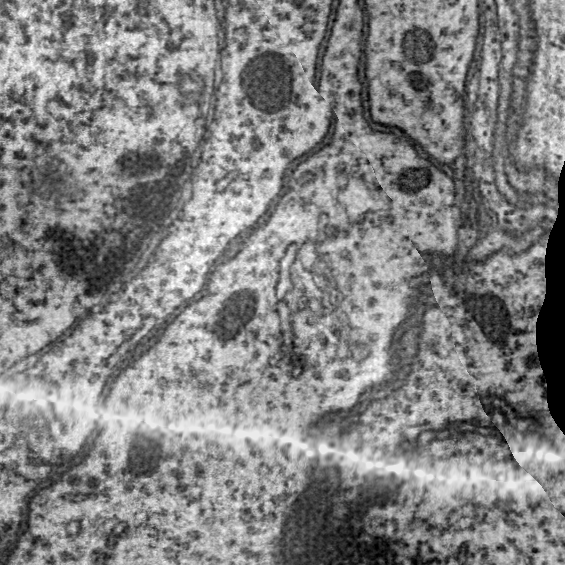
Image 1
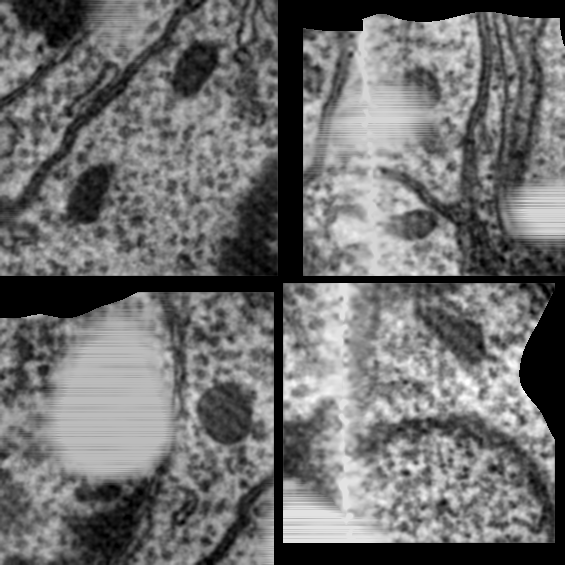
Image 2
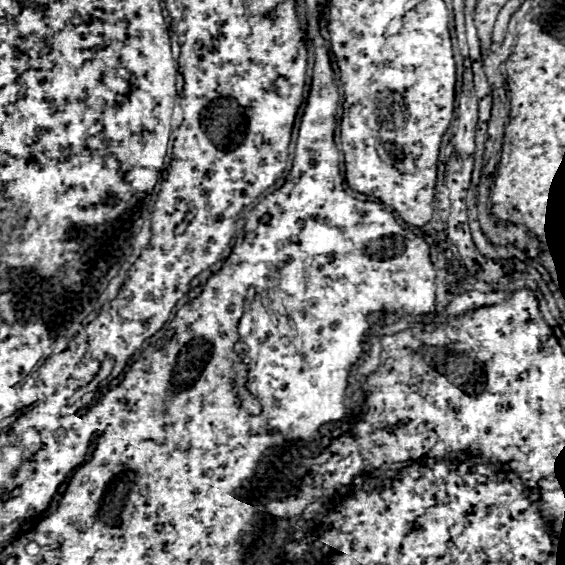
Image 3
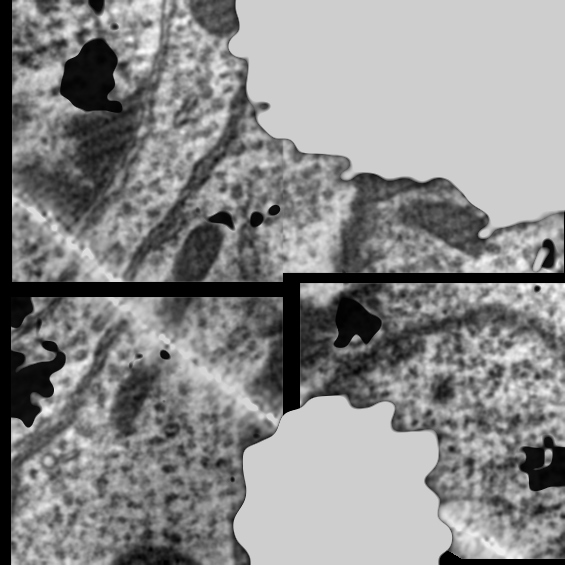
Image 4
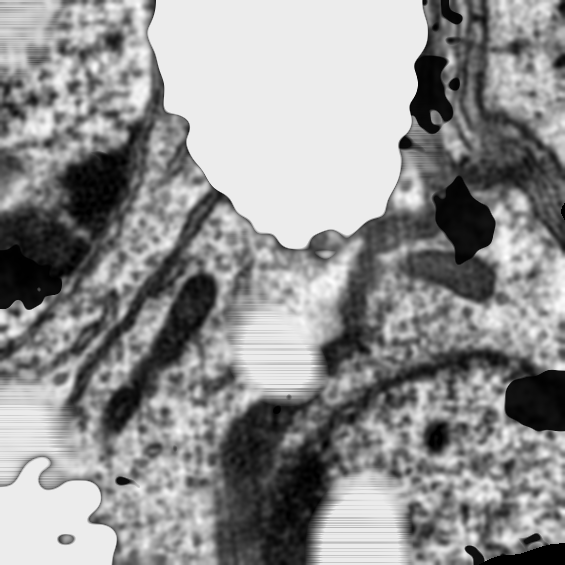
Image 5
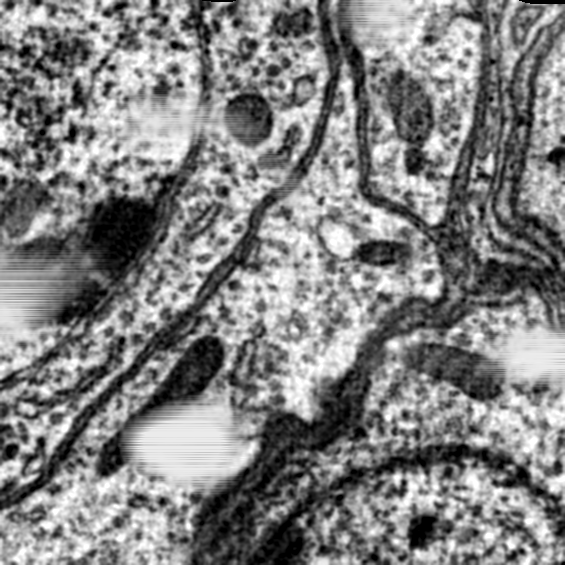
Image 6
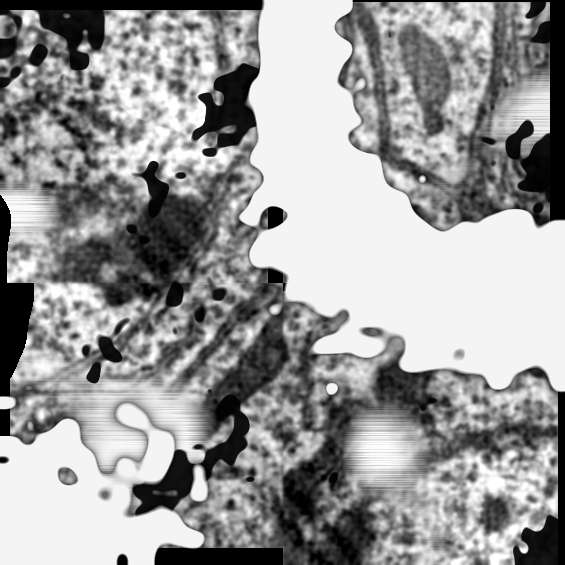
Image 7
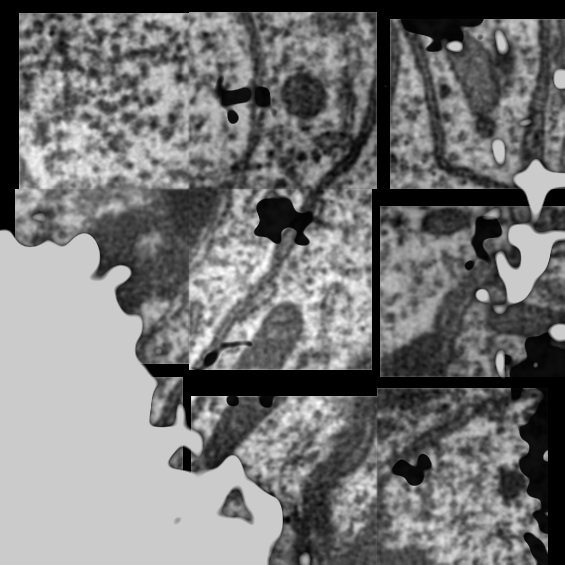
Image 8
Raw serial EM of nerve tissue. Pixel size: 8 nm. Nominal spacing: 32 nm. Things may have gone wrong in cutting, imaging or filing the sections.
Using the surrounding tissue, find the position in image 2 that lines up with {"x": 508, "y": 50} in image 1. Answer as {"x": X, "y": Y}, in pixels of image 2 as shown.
{"x": 513, "y": 94}

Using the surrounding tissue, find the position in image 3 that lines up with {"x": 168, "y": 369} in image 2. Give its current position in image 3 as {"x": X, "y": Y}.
{"x": 167, "y": 79}

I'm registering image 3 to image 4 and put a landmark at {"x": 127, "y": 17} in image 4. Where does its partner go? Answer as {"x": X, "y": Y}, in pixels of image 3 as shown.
{"x": 134, "y": 125}

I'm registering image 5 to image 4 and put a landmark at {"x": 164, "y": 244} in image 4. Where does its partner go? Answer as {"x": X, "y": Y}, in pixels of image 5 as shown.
{"x": 160, "y": 292}

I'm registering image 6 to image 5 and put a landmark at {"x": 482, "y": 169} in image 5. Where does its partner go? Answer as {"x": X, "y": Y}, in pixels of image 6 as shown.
{"x": 505, "y": 272}

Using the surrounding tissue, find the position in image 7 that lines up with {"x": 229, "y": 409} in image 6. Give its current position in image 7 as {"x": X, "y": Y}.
{"x": 297, "y": 402}

